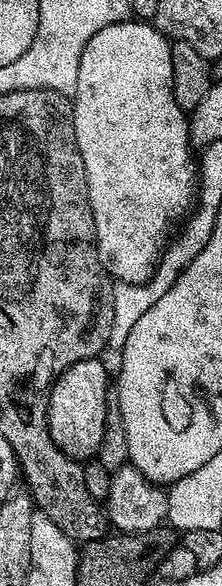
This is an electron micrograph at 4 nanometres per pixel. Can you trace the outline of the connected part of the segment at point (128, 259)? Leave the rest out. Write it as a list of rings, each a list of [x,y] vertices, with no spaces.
[[[132,18],[123,20],[121,24],[111,24],[102,30],[98,30],[98,34],[94,34],[94,38],[90,38],[86,50],[82,50],[82,58],[78,66],[78,86],[74,93],[72,117],[74,118],[78,150],[82,154],[82,162],[86,170],[88,197],[90,198],[90,206],[94,214],[96,249],[100,255],[102,266],[108,271],[113,281],[122,284],[145,284],[152,279],[152,274],[156,271],[156,266],[160,262],[161,255],[165,251],[174,229],[189,215],[190,209],[194,204],[194,193],[198,188],[198,172],[194,167],[194,148],[188,135],[190,120],[186,115],[185,109],[178,106],[178,102],[172,93],[172,45],[169,37],[165,36],[159,27],[153,26],[148,22],[137,22]]]

